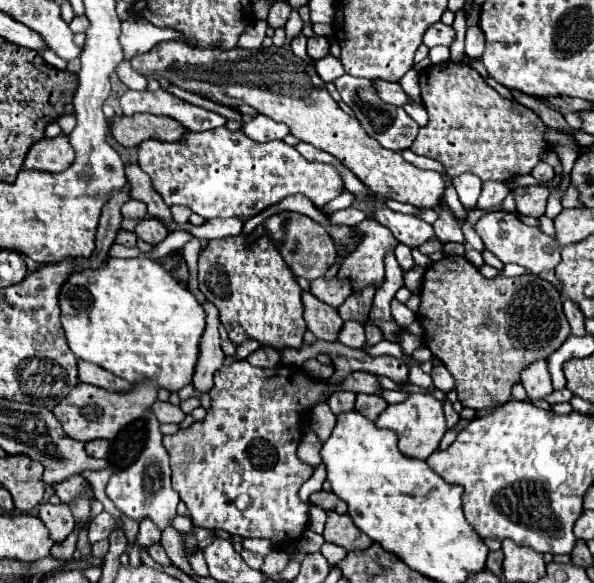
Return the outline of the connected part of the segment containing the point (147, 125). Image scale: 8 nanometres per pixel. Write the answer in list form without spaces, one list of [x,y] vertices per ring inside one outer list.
[[[136,114],[136,116],[116,116],[112,118],[112,134],[122,146],[138,146],[144,140],[164,140],[180,142],[188,130],[168,116]]]

